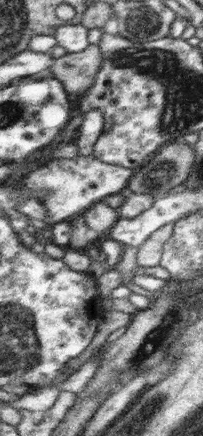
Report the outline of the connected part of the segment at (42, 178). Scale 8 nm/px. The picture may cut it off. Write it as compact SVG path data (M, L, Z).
M93 153L89 156L74 157L74 159L50 157L32 169L22 183L29 188L46 190L46 197L41 200L42 204L48 210L49 221L58 223L75 215L78 217L92 205L104 201L110 195L120 193L124 187L129 187L130 180L136 172L121 165L106 163L96 158Z

